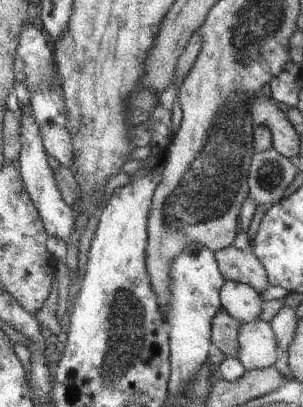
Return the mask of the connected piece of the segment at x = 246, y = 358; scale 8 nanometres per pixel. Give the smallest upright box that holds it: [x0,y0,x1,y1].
[236,322,277,371]

